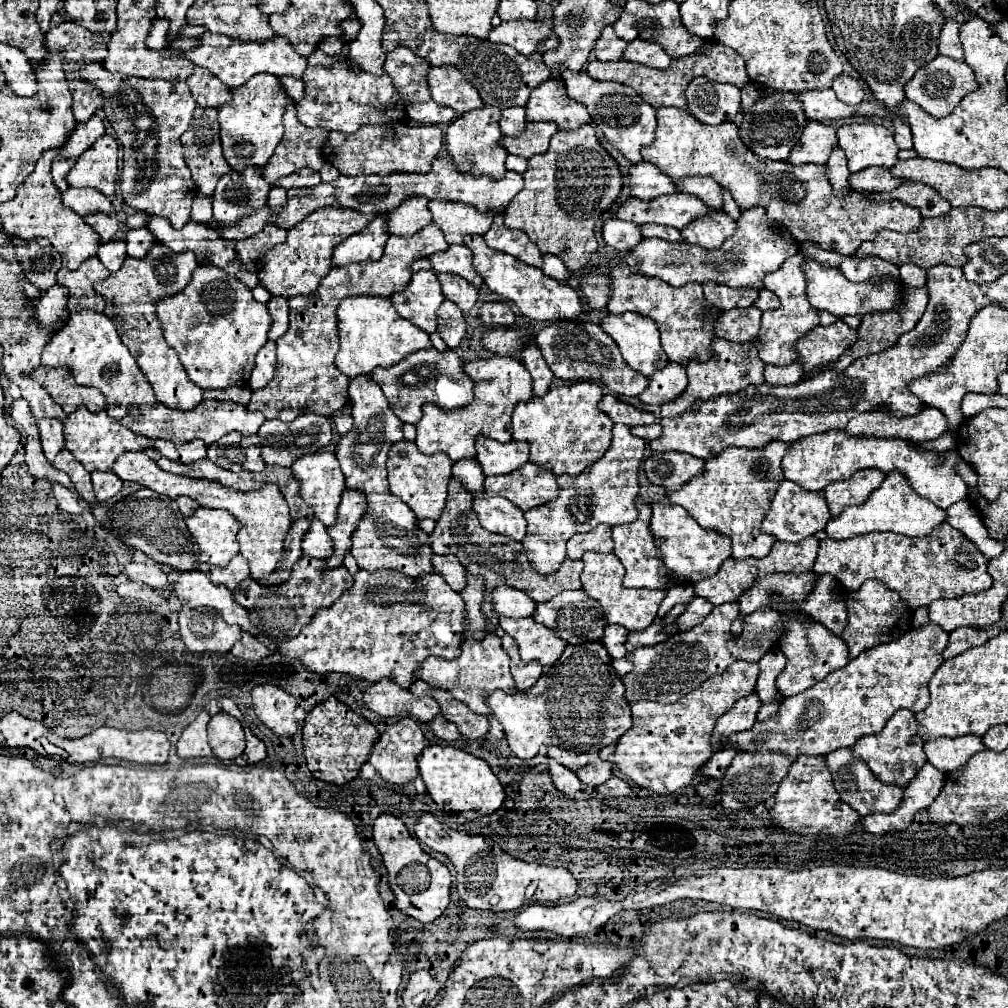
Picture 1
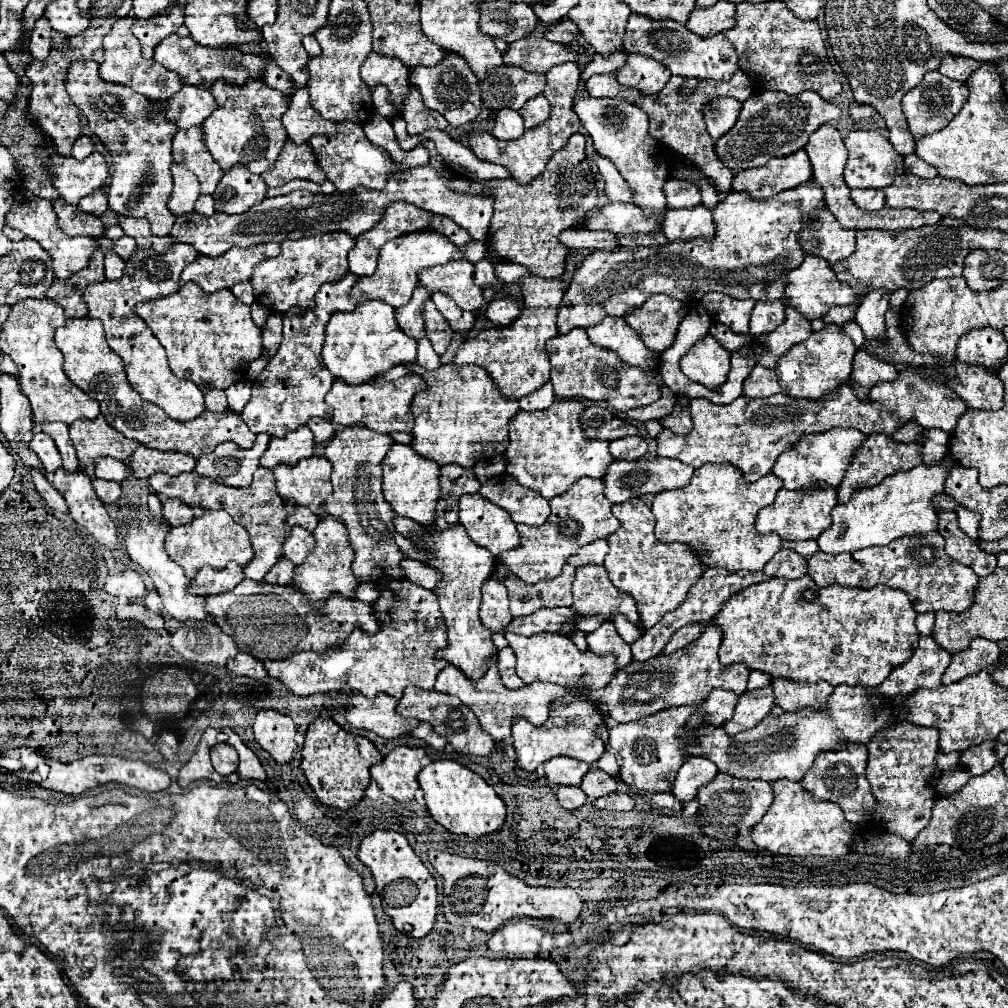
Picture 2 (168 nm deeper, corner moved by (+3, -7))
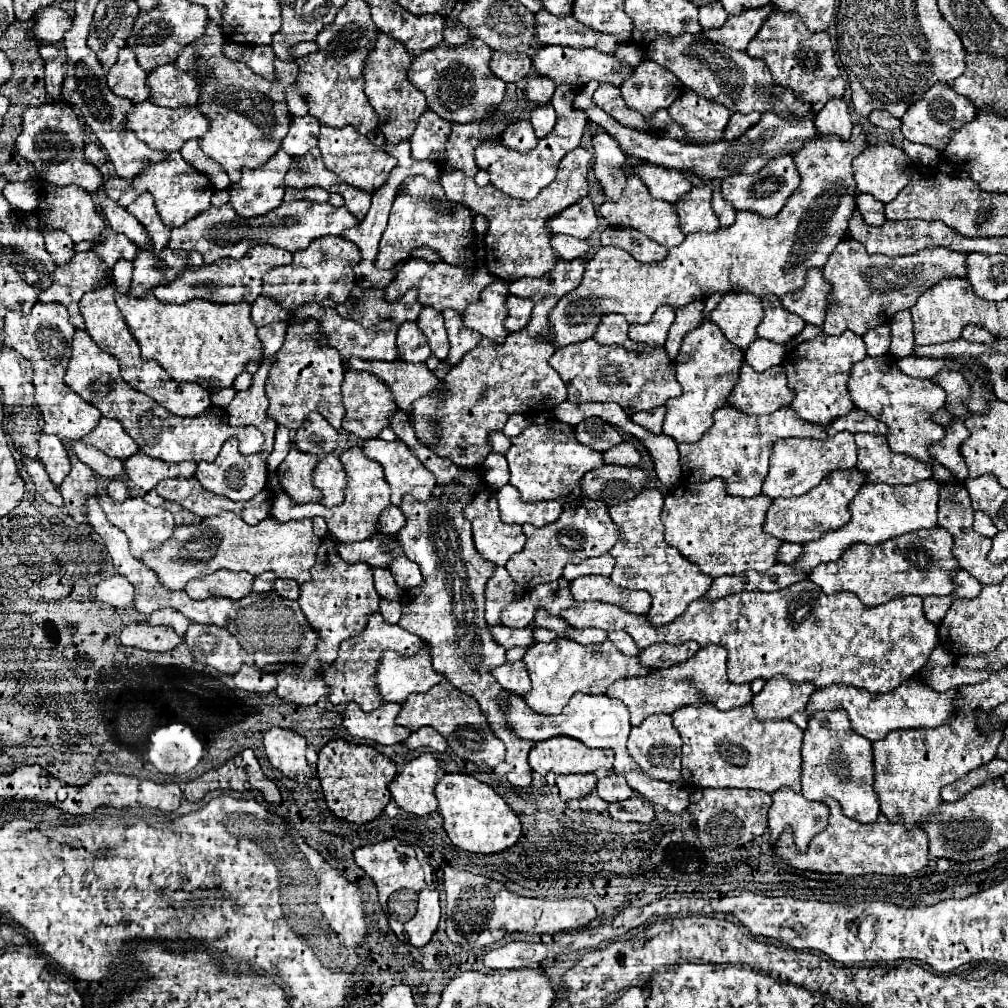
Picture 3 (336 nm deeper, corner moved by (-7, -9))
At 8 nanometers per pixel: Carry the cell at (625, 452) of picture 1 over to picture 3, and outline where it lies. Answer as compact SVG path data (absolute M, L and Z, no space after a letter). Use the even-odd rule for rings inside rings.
M583 497L567 503L555 523L541 529L533 525L523 525L523 533L527 537L525 547L509 559L505 569L509 571L511 579L519 583L519 587L523 587L525 593L533 591L541 583L557 581L567 563L581 563L589 557L599 557L607 553L619 537L619 529L615 527L615 523L611 523L607 515L607 505Z

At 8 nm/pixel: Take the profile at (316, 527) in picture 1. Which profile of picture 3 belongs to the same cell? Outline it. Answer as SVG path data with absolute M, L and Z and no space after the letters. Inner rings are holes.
M219 513L203 519L199 525L177 527L175 533L155 551L143 555L141 561L159 577L159 583L171 591L183 589L191 579L211 575L219 569L247 571L253 577L273 571L279 579L295 579L299 585L311 581L311 567L315 565L321 539L313 533L311 519L279 523L273 517L257 525L247 525L235 513Z

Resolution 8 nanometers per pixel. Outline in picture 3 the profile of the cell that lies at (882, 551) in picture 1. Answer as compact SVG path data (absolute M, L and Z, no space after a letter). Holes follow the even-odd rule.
M943 527L919 529L907 535L897 535L879 545L855 543L843 551L843 555L833 563L823 563L815 567L809 579L821 587L825 595L839 591L855 593L865 607L879 607L891 599L907 595L951 595L955 585L951 585L949 575L953 575L959 565L951 555L951 535Z

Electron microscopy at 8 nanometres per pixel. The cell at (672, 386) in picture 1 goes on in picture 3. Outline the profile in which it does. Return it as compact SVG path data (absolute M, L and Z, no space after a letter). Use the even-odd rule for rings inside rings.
M657 407L655 411L637 411L635 415L631 415L631 421L645 427L649 433L659 435L661 433L661 425L665 419L665 407Z

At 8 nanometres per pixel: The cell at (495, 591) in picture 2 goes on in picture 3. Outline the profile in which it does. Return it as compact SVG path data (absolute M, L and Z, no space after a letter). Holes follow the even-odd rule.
M495 567L493 575L489 577L487 585L485 585L485 619L489 625L501 625L499 623L499 615L501 609L515 601L521 599L525 595L525 591L509 577L505 567Z

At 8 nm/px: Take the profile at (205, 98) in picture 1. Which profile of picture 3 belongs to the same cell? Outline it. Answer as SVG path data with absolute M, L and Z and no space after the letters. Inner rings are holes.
M151 101L139 103L135 105L129 113L127 113L127 121L125 121L125 129L133 131L143 143L147 143L151 149L155 151L179 151L181 145L189 139L201 139L207 131L209 123L207 117L199 113L197 107L179 107L179 109L163 109L163 107L155 107Z

